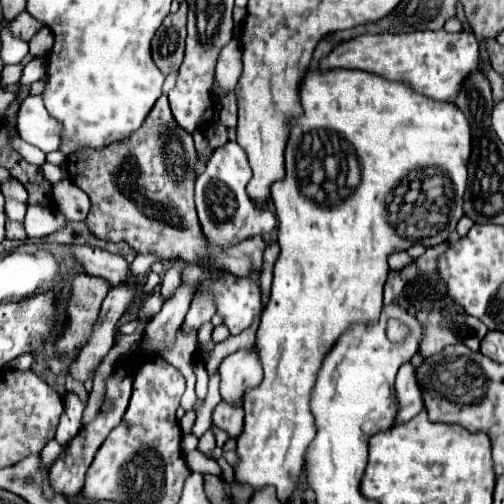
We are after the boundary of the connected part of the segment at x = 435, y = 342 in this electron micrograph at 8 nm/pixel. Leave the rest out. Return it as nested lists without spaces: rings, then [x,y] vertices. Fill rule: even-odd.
[[[444,244],[428,248],[412,266],[408,266],[400,272],[390,272],[388,282],[384,286],[384,304],[394,302],[394,304],[400,304],[402,308],[406,308],[410,314],[418,314],[418,320],[424,326],[424,338],[420,342],[420,354],[424,358],[442,352],[442,348],[446,348],[450,344],[466,344],[470,350],[476,352],[480,348],[482,338],[488,332],[488,328],[478,318],[466,316],[460,306],[452,304],[442,280],[438,280],[436,260],[444,252],[444,248],[446,248]],[[416,276],[418,276],[418,284],[416,284]]]

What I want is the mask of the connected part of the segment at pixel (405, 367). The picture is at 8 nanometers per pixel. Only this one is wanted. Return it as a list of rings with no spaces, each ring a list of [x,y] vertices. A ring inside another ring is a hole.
[[[406,362],[400,366],[398,376],[396,376],[396,396],[400,400],[400,410],[398,410],[398,424],[404,424],[412,420],[422,408],[422,390],[418,388],[416,382],[416,368],[412,362]]]

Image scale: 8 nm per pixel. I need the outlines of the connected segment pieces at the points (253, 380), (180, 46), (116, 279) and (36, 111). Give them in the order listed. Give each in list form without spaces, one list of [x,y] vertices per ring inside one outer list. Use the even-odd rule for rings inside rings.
[[[254,348],[238,350],[220,364],[220,394],[228,404],[244,404],[244,394],[262,382],[262,366]]]
[[[180,2],[180,10],[166,16],[152,40],[152,58],[164,76],[168,76],[182,64],[186,40],[186,12],[186,2]]]
[[[86,244],[72,246],[72,252],[74,258],[84,266],[86,274],[106,278],[112,286],[122,284],[122,280],[126,280],[126,276],[130,274],[128,262],[120,254],[112,254]]]
[[[28,96],[22,100],[18,110],[18,136],[40,148],[42,152],[58,150],[60,146],[60,124],[44,108],[42,96]]]

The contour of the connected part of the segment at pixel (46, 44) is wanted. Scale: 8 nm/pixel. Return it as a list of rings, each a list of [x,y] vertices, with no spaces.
[[[44,26],[44,28],[40,28],[34,36],[32,36],[32,40],[30,40],[30,54],[32,56],[44,56],[44,54],[48,54],[50,52],[50,48],[52,48],[52,32]]]

